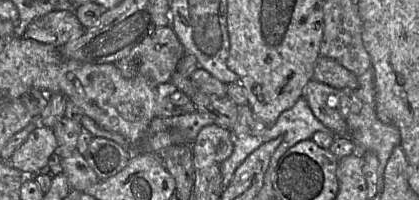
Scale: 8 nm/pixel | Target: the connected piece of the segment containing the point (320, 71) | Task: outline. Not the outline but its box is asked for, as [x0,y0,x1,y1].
[313,55,358,89]

